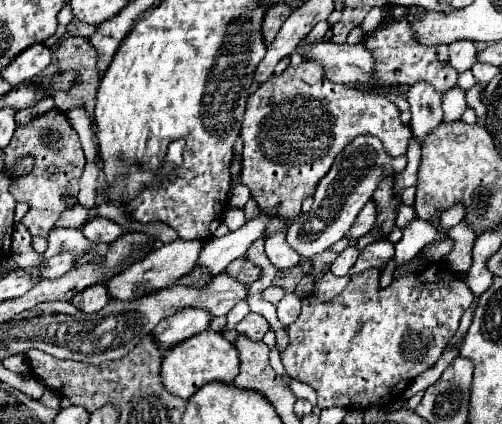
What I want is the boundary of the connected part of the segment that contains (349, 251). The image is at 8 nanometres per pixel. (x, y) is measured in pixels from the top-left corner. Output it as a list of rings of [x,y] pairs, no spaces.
[[[349,245],[345,251],[341,251],[339,253],[339,257],[333,261],[333,265],[331,265],[331,273],[333,275],[347,275],[349,273],[349,269],[353,267],[353,263],[357,261],[357,257],[359,257],[359,249],[355,247],[355,245]]]

